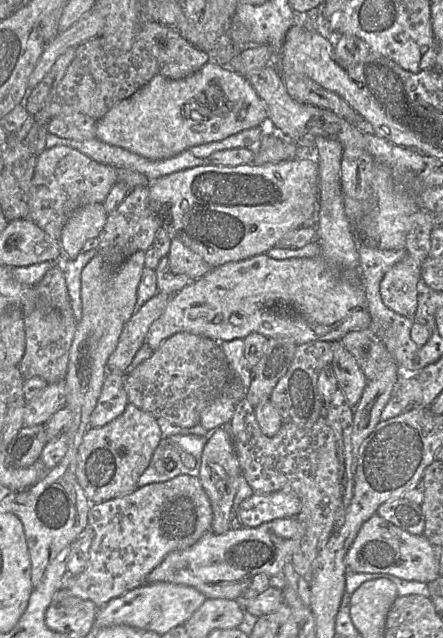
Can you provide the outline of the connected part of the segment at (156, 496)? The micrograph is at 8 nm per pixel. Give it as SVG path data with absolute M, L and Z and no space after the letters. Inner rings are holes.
M179 475L166 482L148 484L146 486L136 488L136 490L126 496L111 499L99 504L91 504L88 512L88 525L94 531L94 538L89 551L89 561L86 569L82 573L74 576L68 575L66 577L64 587L73 595L84 600L92 601L98 608L102 607L111 599L119 597L145 583L148 574L156 568L169 553L183 550L194 545L205 533L211 530L212 519L213 513L207 494L205 493L199 478L190 475Z

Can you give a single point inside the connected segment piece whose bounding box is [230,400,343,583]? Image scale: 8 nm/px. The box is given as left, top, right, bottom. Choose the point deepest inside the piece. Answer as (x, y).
(303, 461)

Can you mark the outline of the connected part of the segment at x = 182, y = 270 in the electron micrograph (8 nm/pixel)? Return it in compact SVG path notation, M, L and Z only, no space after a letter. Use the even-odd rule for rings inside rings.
M172 238L167 256L171 271L175 274L184 274L191 281L201 278L212 269L199 254L189 249L178 238Z

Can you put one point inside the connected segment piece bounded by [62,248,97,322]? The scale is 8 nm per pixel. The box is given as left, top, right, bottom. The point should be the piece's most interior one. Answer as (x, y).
(72, 268)

